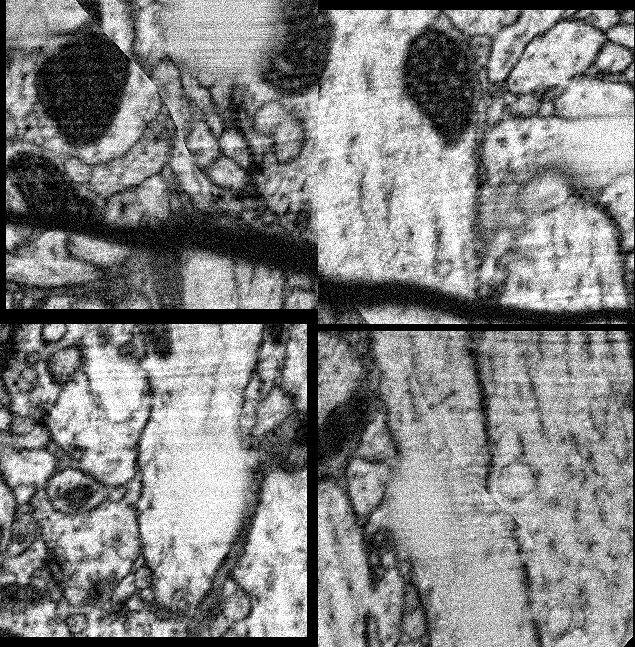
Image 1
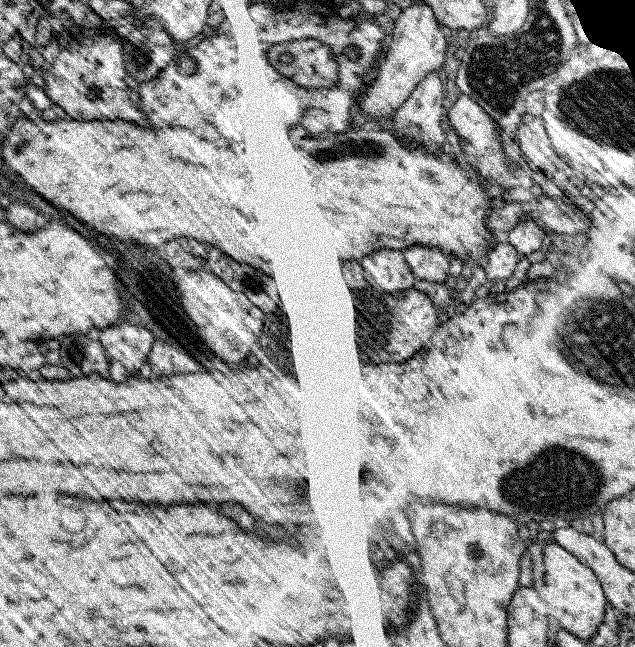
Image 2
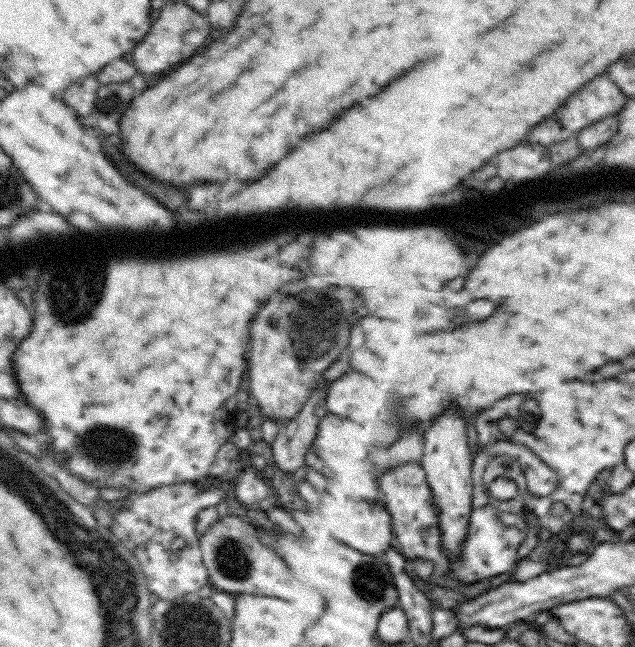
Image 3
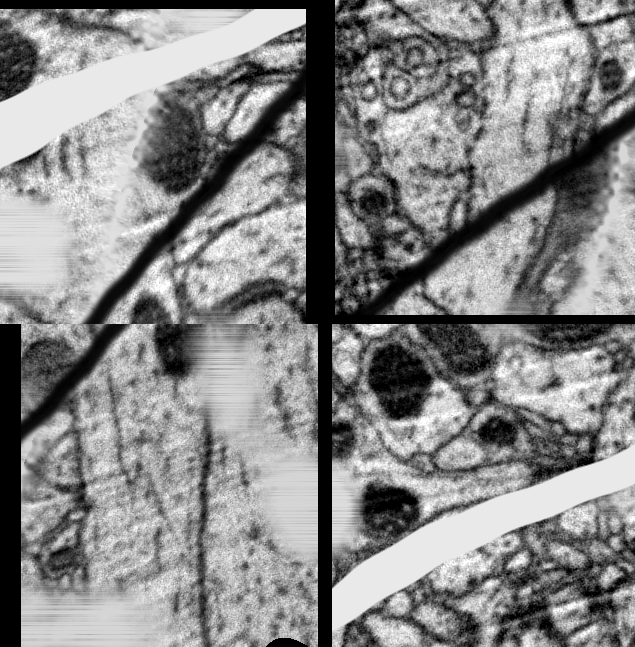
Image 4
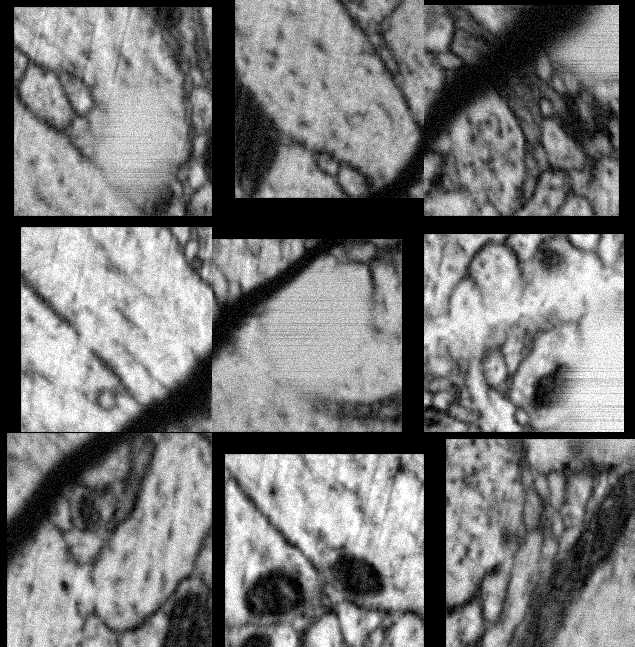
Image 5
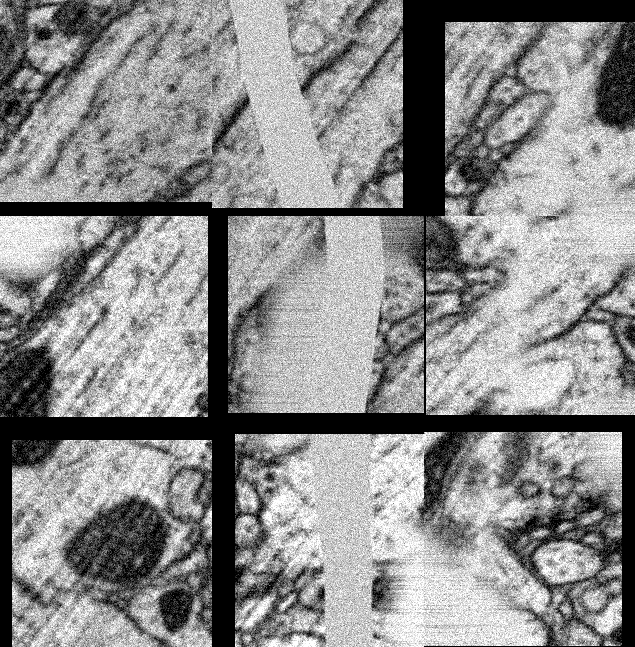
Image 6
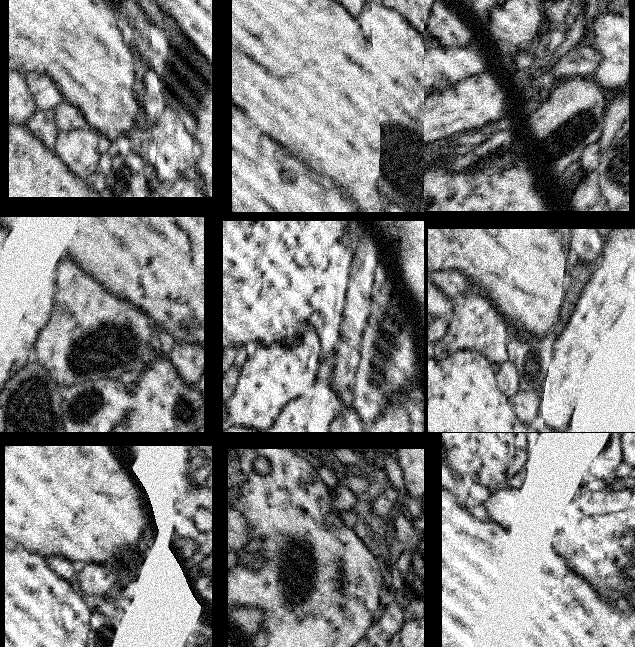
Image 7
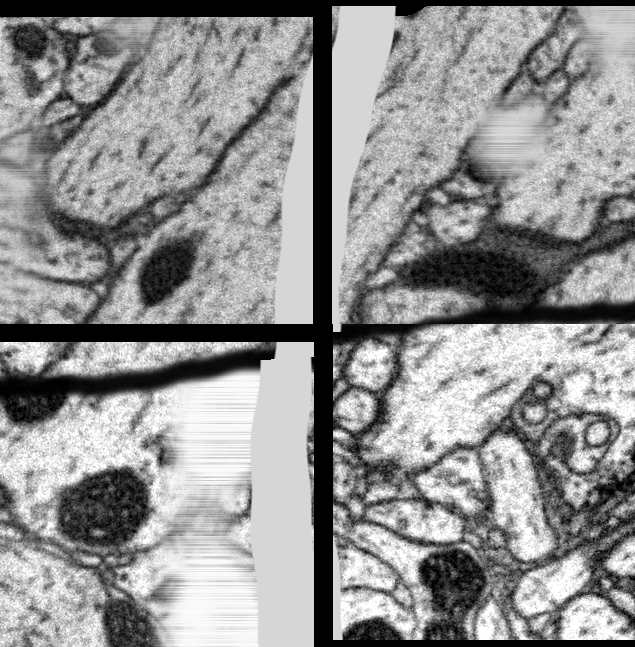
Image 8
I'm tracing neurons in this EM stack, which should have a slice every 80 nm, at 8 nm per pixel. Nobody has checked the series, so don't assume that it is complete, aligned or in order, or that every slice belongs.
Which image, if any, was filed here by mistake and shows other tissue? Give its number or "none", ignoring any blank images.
none

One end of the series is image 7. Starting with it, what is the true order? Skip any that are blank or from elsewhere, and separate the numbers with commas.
7, 5, 3, 4, 8, 2, 1, 6

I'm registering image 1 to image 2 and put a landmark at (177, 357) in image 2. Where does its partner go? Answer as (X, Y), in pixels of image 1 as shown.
(369, 434)

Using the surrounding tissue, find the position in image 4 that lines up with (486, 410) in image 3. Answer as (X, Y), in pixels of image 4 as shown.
(485, 86)

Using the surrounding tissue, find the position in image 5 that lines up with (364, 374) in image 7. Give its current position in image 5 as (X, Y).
(524, 634)

